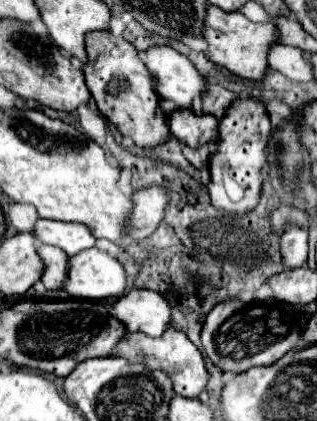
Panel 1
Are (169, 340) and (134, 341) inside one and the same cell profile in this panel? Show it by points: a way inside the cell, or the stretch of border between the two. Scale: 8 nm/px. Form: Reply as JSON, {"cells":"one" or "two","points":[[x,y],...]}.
{"cells":"one","points":[[151,347]]}

